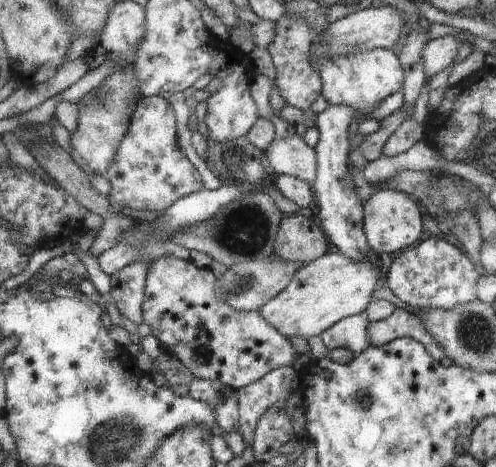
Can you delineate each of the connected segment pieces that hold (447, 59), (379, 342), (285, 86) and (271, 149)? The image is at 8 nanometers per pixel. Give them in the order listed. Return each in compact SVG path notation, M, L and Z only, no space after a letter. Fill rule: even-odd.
M450 35L429 41L420 55L423 62L424 77L430 78L455 62L458 49L463 42L463 40L458 40L457 37Z
M395 310L389 315L384 315L382 320L372 321L367 324L365 330L367 343L371 347L383 347L400 337L410 337L419 342L427 353L435 359L443 362L445 354L427 333L424 325L411 312Z
M281 14L275 22L275 33L273 41L266 47L267 52L271 55L273 67L275 67L274 86L277 87L277 92L283 99L284 105L309 112L311 105L322 90L319 74L308 59L311 48L309 30L296 17L287 17L285 14Z
M297 135L275 138L263 154L264 164L272 167L277 175L312 183L316 172L315 154Z

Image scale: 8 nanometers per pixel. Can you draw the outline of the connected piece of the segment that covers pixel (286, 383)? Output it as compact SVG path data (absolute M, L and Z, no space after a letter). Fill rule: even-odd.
M277 366L261 379L234 390L238 407L236 432L245 445L250 445L257 420L265 410L274 408L279 411L285 407L295 373L291 366Z

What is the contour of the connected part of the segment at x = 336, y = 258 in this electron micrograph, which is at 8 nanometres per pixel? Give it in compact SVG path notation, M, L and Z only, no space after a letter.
M339 252L323 253L322 256L315 258L312 262L303 264L295 272L287 287L266 304L263 304L258 312L267 324L279 332L280 336L285 338L287 336L299 336L306 340L309 336L318 336L339 320L363 312L371 301L372 292L380 286L379 282L381 281L379 279L383 274L379 261L373 254L367 256L367 261L355 261L346 258Z

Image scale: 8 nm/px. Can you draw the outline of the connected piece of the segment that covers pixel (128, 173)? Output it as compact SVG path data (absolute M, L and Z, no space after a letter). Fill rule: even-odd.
M167 96L139 98L130 130L126 133L106 178L112 186L109 199L119 208L133 211L165 211L177 200L202 189L199 172L177 144L178 119Z

